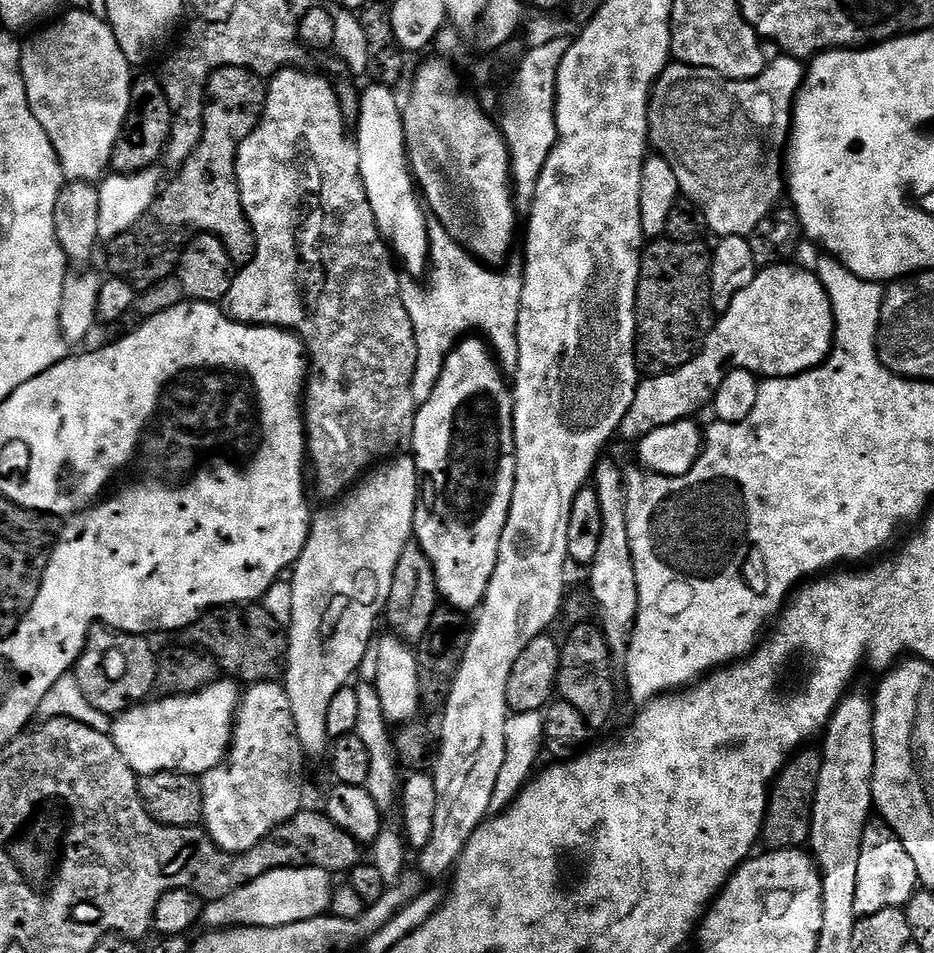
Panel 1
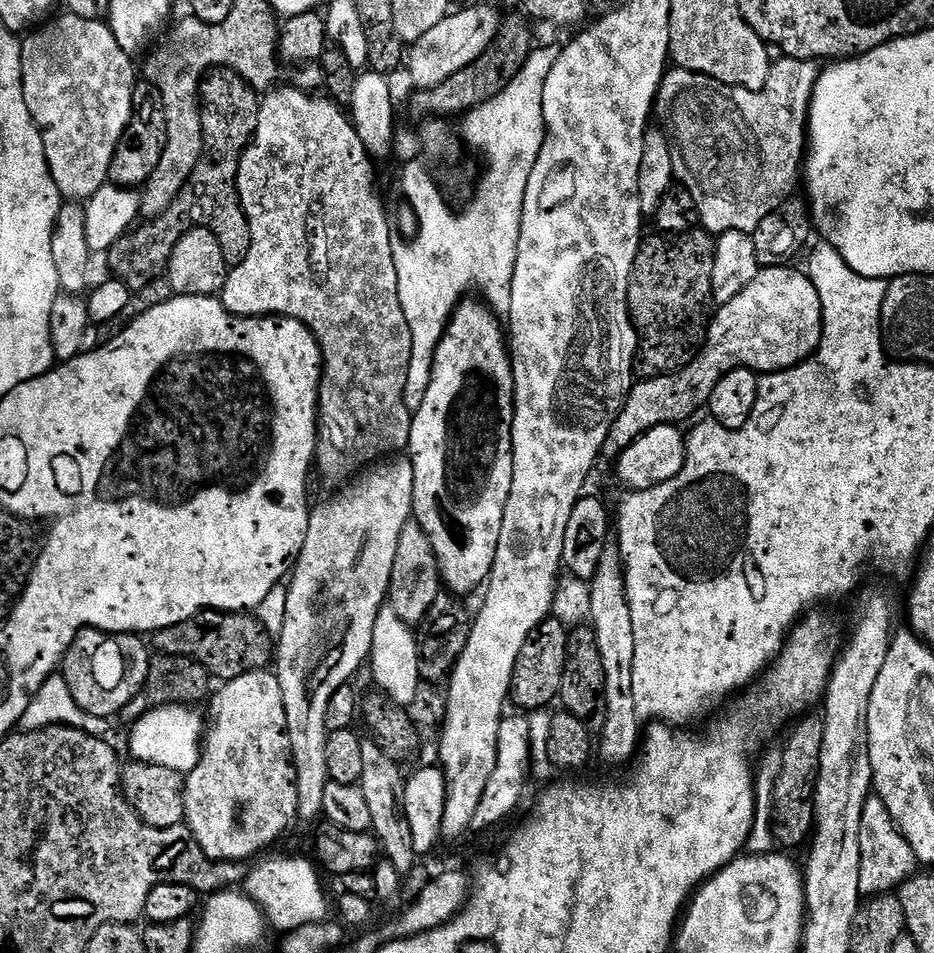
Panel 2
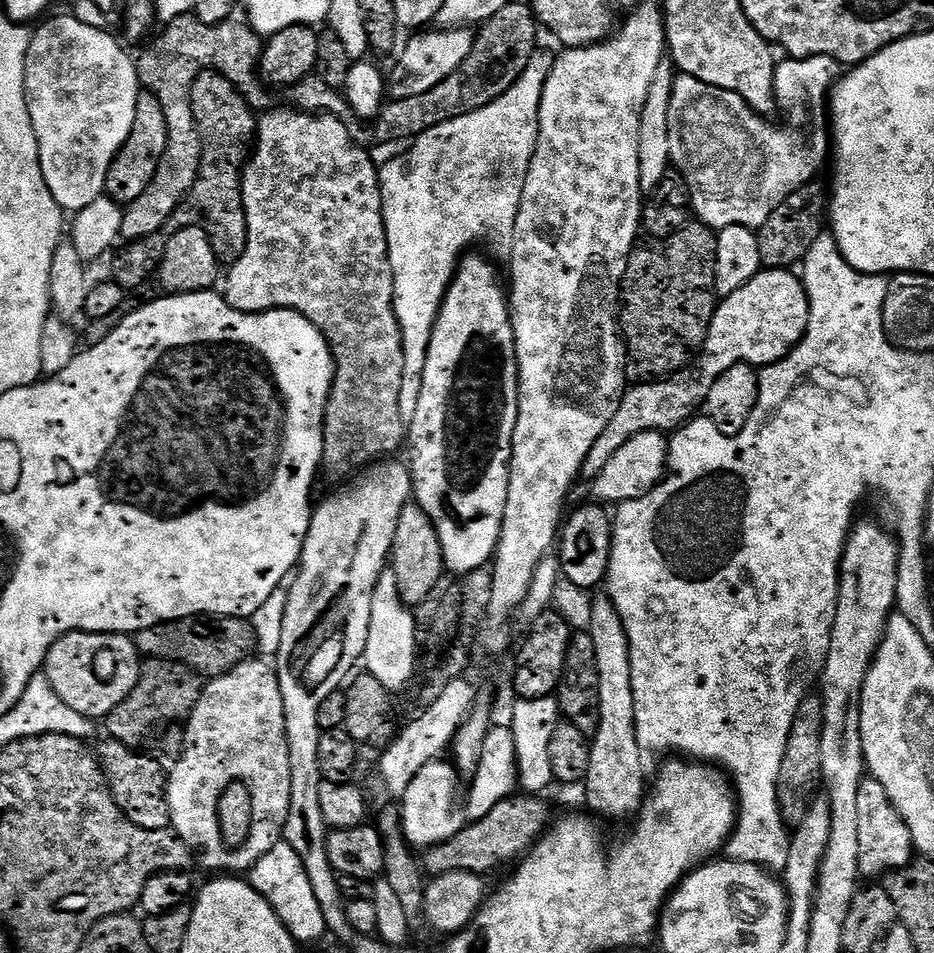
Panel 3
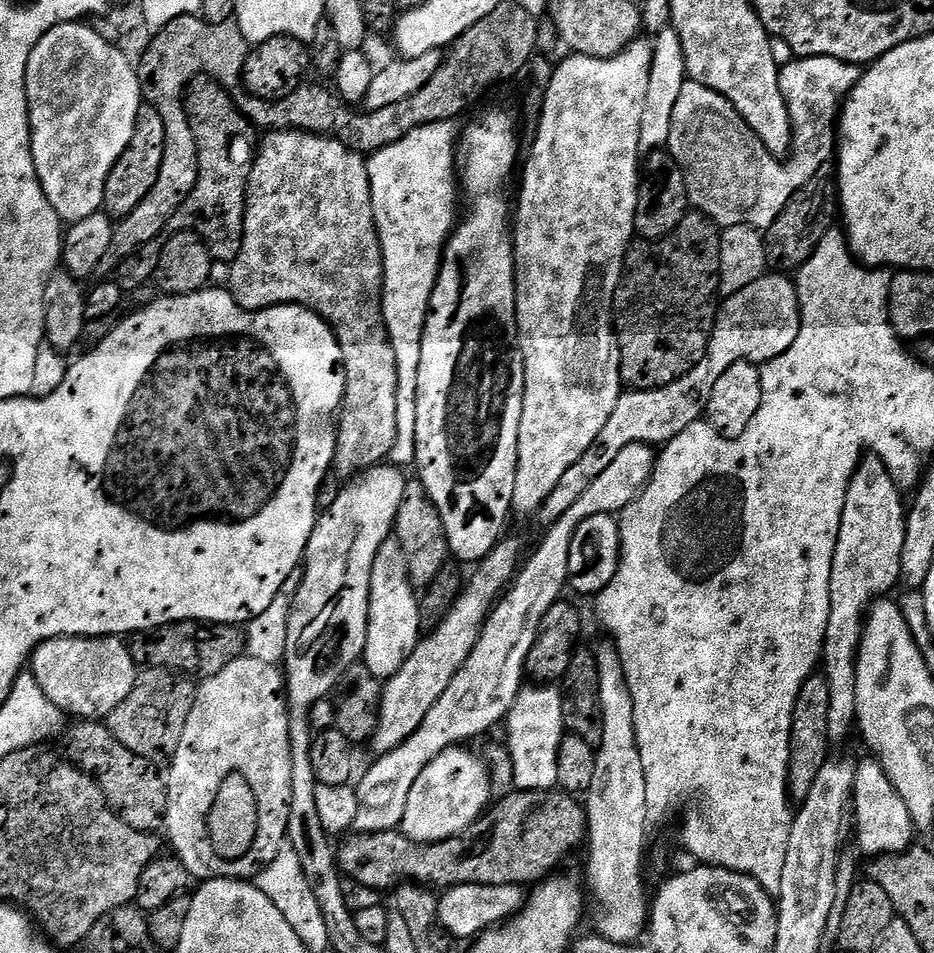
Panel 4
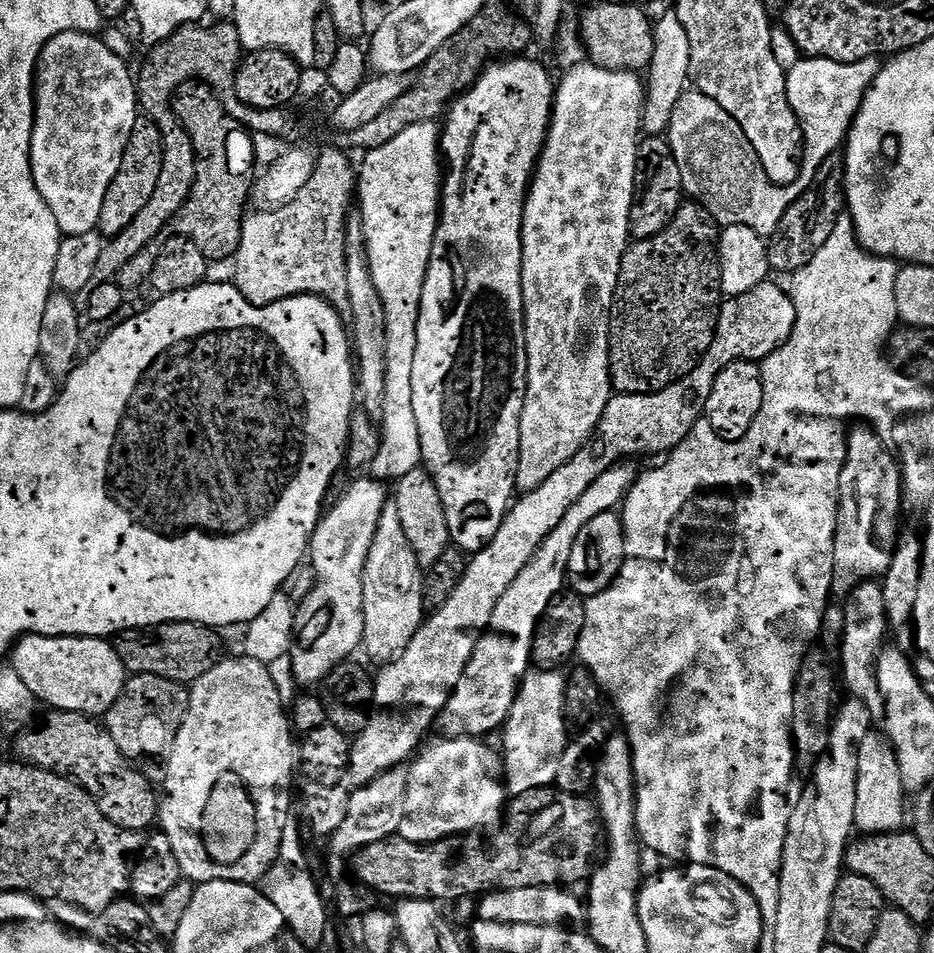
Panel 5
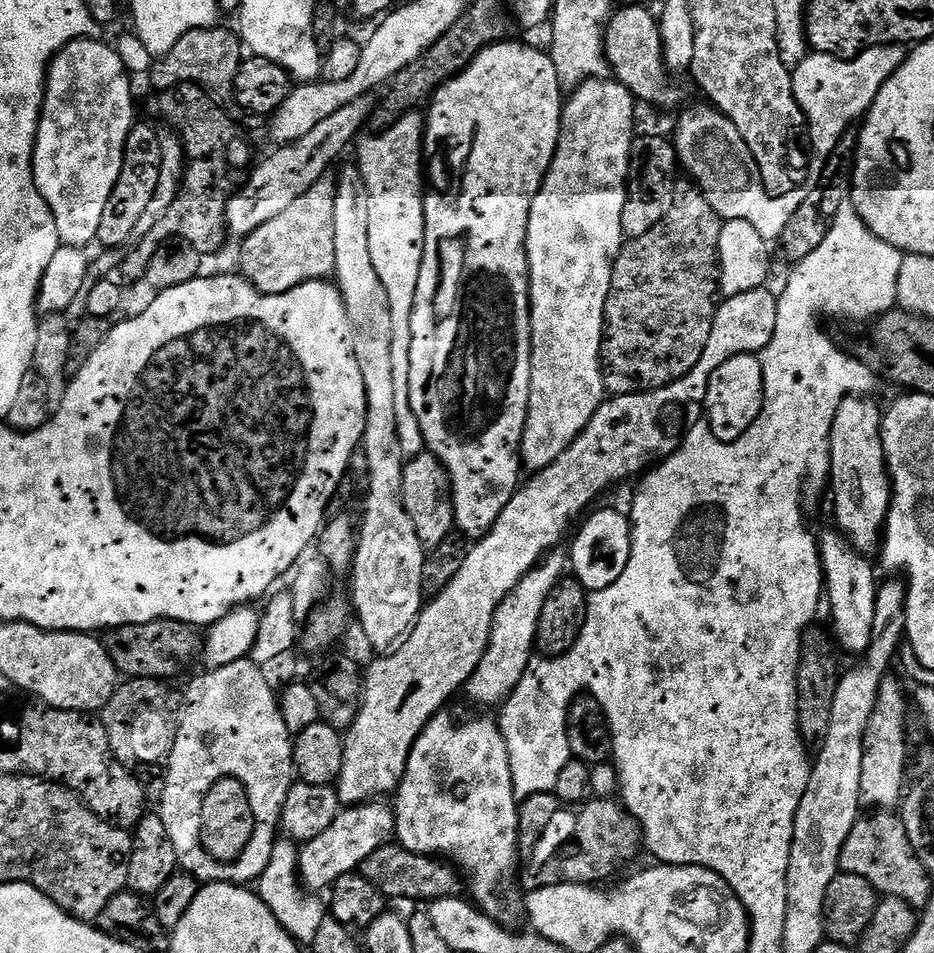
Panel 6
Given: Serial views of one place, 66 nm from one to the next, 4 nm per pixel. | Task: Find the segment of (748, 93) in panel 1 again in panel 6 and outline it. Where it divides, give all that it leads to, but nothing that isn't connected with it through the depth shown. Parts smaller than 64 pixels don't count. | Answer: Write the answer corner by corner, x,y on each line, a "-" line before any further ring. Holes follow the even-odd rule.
902,44
874,46
851,58
812,52
791,69
794,98
804,112
806,136
810,141
809,177
820,175
842,134
850,131
856,119
857,123
867,116
882,86
904,65
905,55
906,48
-
692,108
680,116
674,135
679,163
689,172
697,188
703,192
706,202
719,214
721,221
741,220
750,222
758,234
769,242
779,241
780,236
790,226
790,218
808,197
808,188
795,188
785,196
772,196
764,189
758,162
750,154
750,146
738,134
738,126
730,122
717,108

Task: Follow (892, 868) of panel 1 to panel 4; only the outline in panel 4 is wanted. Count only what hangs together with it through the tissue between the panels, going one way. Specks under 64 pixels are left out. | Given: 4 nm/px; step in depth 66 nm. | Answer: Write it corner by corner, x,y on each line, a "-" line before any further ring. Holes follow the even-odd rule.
867,759
855,765
856,777
850,797
850,812
854,820
856,816
856,844
868,858
905,852
913,847
915,840
912,839
918,835
916,823
910,818
910,810
906,810
906,802
902,802
902,794
898,794
890,778
886,778
880,761

